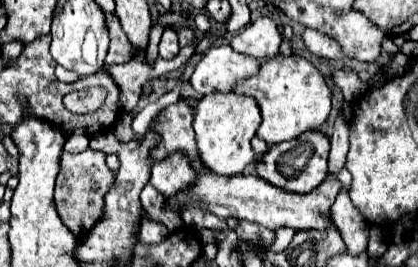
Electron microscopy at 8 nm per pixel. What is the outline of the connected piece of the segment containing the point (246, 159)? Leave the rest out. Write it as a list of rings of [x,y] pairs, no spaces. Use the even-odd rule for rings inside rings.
[[[215,91],[205,95],[195,111],[195,137],[199,147],[199,157],[203,165],[215,175],[237,175],[247,165],[255,161],[251,149],[251,139],[261,125],[261,109],[249,95],[239,95],[235,91]]]

